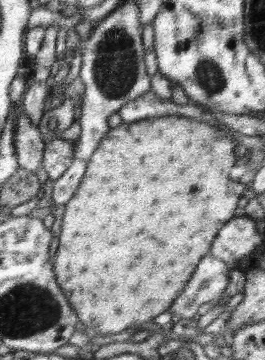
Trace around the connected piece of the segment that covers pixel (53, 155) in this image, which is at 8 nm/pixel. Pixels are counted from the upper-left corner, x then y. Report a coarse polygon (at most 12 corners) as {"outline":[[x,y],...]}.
{"outline":[[54,136],[45,143],[43,167],[50,181],[74,162],[75,142]]}

